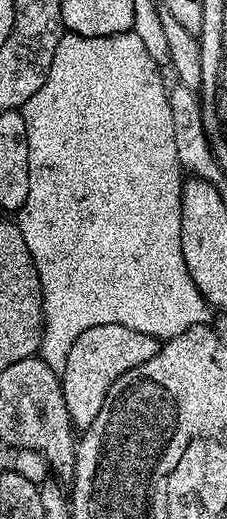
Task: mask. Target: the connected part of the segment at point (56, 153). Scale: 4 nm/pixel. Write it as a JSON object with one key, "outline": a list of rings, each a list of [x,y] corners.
{"outline":[[[133,31],[112,36],[65,34],[57,42],[57,50],[41,90],[37,90],[37,94],[33,94],[33,98],[29,98],[29,102],[22,106],[29,146],[29,194],[22,208],[18,209],[17,223],[21,238],[25,238],[25,246],[29,246],[29,254],[37,266],[43,291],[43,337],[37,355],[54,372],[62,374],[69,350],[73,350],[73,342],[77,342],[85,330],[93,330],[93,326],[120,324],[166,342],[177,334],[185,334],[185,330],[193,326],[208,323],[209,305],[191,280],[185,266],[185,254],[181,254],[181,194],[185,173],[179,167],[177,142],[173,142],[173,110],[167,101],[169,88],[163,85],[162,74],[161,68],[149,58],[144,43]]]}

